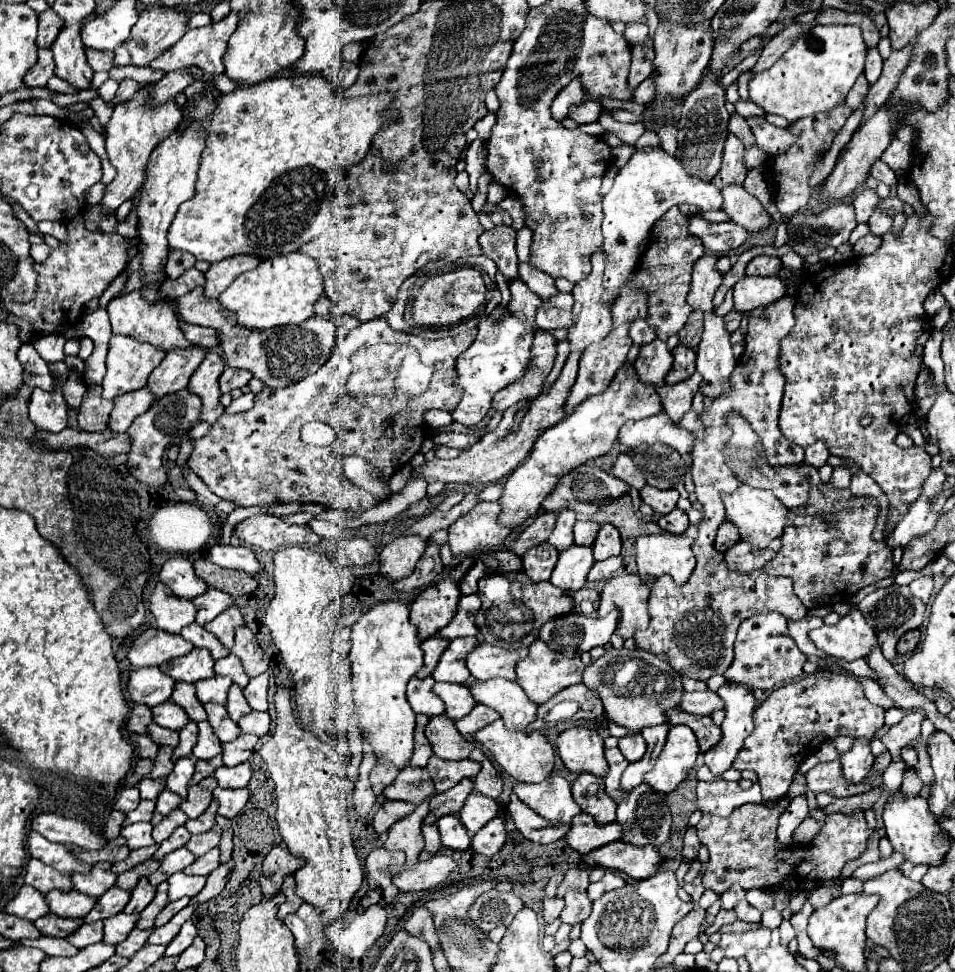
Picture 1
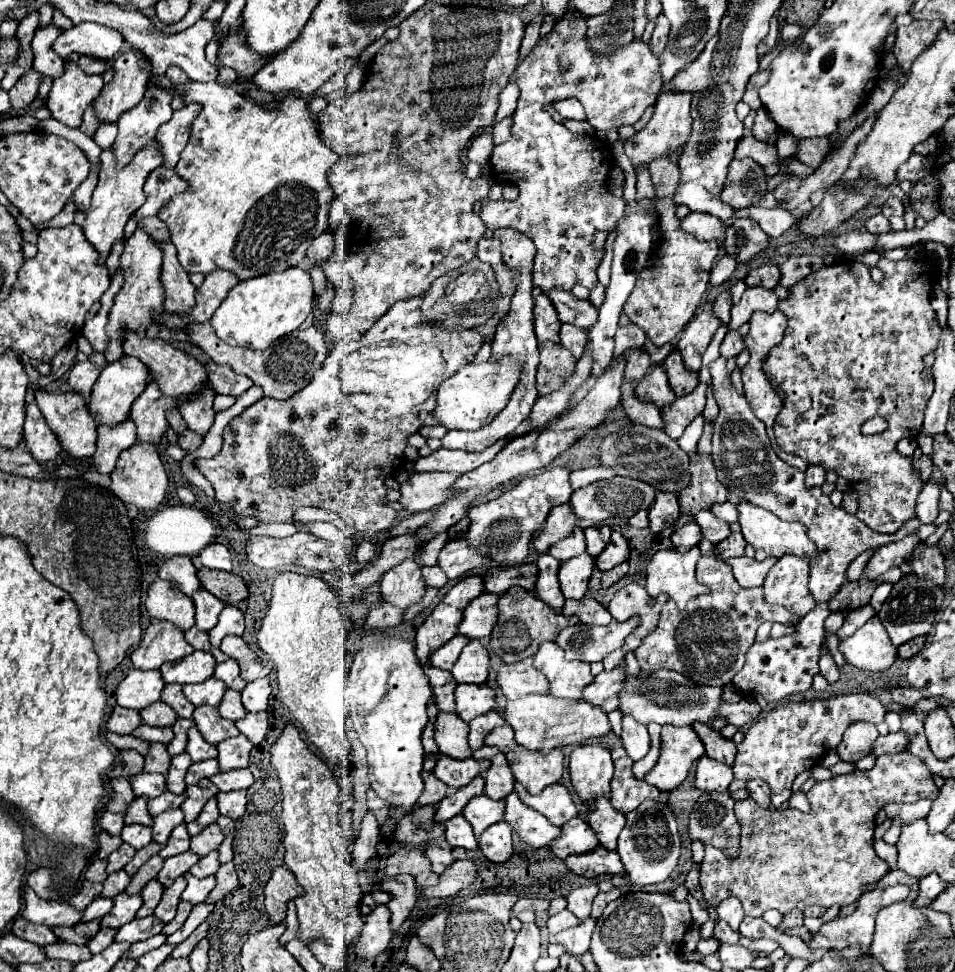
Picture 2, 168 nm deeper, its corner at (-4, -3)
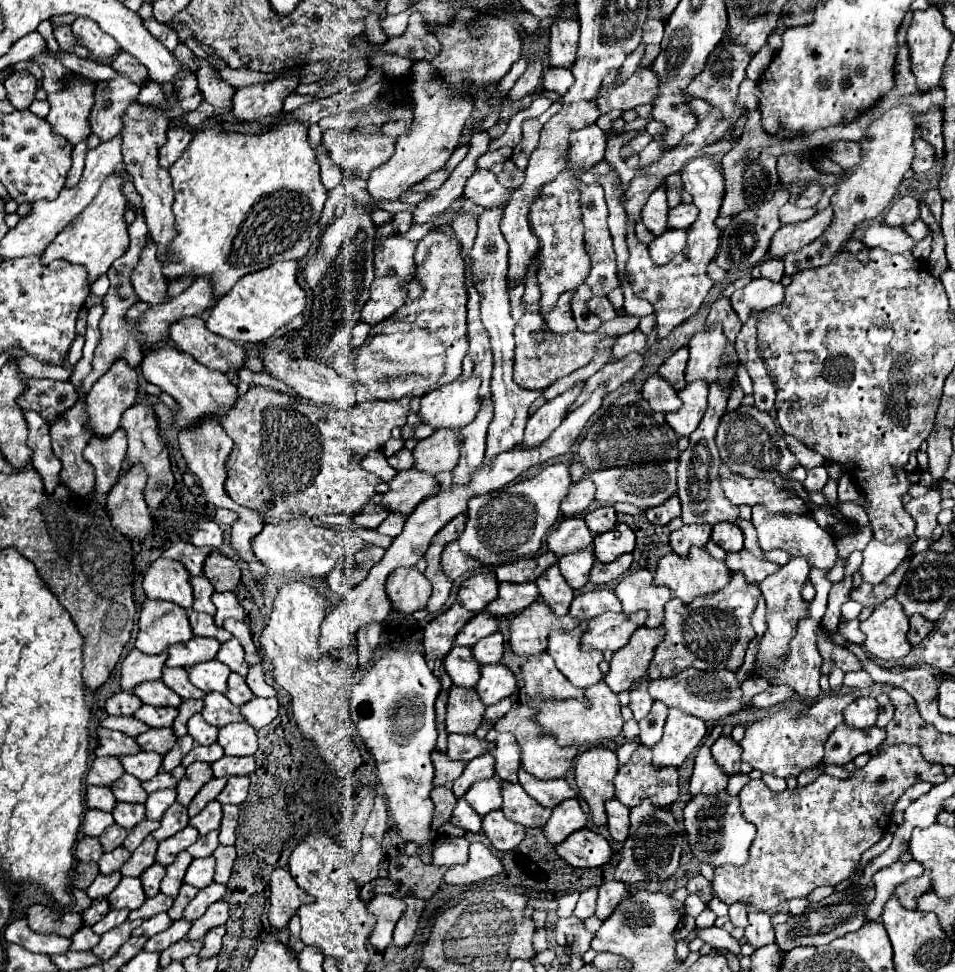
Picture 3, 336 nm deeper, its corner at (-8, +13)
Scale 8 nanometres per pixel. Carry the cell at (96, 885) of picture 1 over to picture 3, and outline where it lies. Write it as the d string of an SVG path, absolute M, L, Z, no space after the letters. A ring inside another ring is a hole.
M117 848L117 850L113 850L113 852L103 854L103 858L99 860L99 870L101 870L101 874L109 876L109 874L113 874L113 872L119 872L121 866L125 864L125 860L129 860L129 856L131 856L131 854L129 854L125 848Z

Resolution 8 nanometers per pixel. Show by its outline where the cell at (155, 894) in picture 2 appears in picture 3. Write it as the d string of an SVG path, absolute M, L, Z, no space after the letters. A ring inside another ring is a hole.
M153 864L141 874L145 896L155 896L159 892L159 884L161 884L163 876L165 876L165 868L161 864Z

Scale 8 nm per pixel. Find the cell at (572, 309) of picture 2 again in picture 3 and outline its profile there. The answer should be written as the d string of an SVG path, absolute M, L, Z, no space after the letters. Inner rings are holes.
M593 296L587 304L589 304L589 310L595 312L603 322L615 318L615 310L613 310L611 302L605 296Z

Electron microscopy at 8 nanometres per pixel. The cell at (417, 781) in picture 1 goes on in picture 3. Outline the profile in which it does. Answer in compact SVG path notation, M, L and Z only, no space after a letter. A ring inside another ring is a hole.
M437 750L431 752L431 760L435 766L435 780L433 780L435 786L449 786L453 780L457 780L461 776L461 772L465 768L461 762L453 762Z

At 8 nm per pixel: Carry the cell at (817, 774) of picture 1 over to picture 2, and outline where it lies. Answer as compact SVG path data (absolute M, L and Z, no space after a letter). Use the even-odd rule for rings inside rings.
M907 751L879 756L872 769L856 770L849 776L835 776L833 780L815 784L807 792L811 804L807 816L790 808L784 811L761 808L751 798L735 802L735 816L743 828L741 856L729 860L715 848L705 848L705 860L701 864L705 902L719 906L725 898L735 896L751 918L771 908L787 914L791 908L845 906L861 896L867 882L885 876L889 866L873 850L877 812L889 802L933 800L939 788L921 759Z

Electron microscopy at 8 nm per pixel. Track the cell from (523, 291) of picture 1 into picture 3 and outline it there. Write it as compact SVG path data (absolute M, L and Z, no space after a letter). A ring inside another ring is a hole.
M563 292L559 296L557 304L553 306L553 310L549 314L545 314L545 322L553 332L567 334L567 332L573 332L577 328L575 322L573 322L573 314L571 314L569 302L571 302L571 292Z

